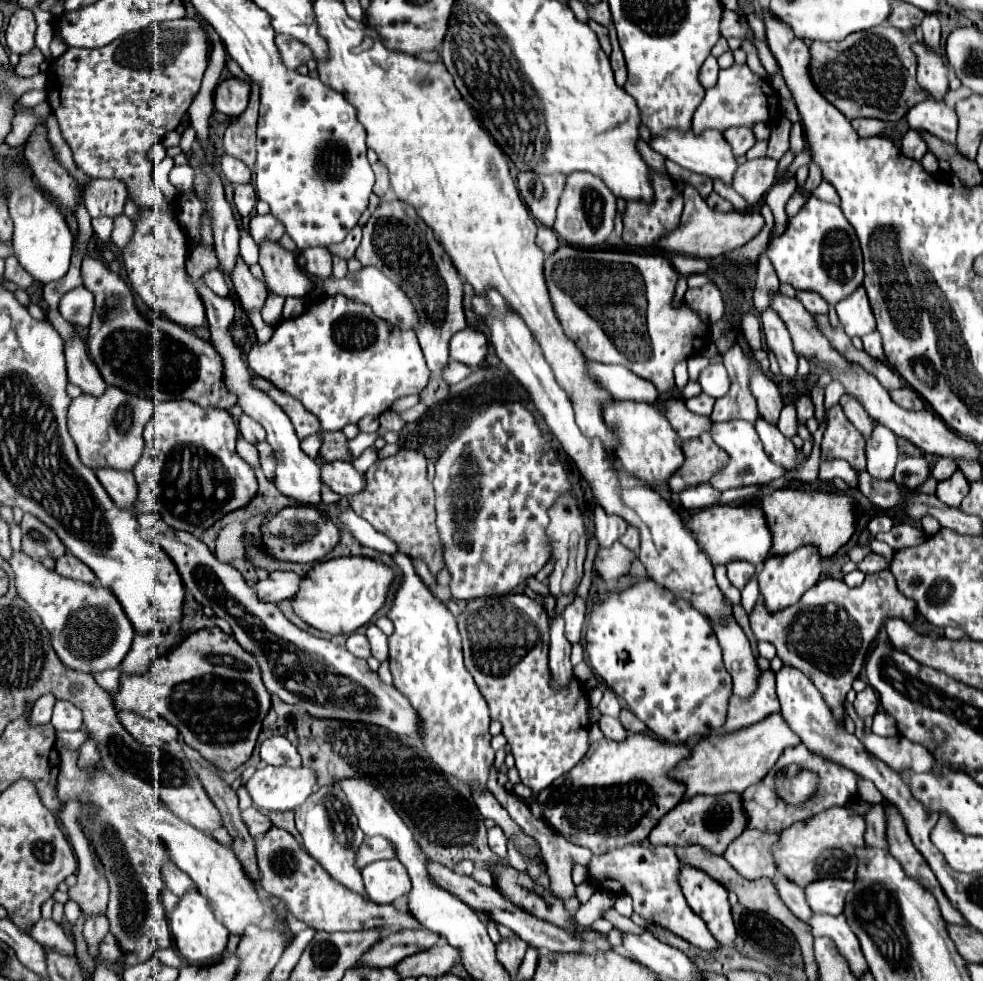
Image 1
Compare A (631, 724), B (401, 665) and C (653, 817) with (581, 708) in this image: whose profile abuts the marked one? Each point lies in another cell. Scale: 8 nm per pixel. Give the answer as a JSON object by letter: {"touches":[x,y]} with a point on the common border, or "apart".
{"A":"apart","B":{"touches":[469,672]},"C":{"touches":[564,774]}}

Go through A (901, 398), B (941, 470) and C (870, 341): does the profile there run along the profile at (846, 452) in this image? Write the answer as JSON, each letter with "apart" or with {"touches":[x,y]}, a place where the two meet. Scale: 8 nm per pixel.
{"A":"apart","B":"apart","C":"apart"}

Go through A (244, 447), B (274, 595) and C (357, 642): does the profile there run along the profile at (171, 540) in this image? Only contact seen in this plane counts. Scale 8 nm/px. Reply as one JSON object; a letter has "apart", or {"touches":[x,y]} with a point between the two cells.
{"A":"apart","B":{"touches":[259,597]},"C":{"touches":[356,656]}}

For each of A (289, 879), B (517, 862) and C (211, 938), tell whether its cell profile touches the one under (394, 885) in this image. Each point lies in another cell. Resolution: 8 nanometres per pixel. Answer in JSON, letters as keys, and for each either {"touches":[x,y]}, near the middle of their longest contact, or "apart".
{"A":{"touches":[377,902]},"B":"apart","C":"apart"}

